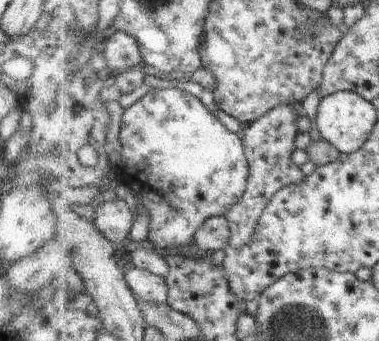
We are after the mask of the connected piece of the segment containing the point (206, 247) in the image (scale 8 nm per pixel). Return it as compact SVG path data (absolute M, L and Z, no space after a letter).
M226 216L213 217L205 221L196 232L194 241L207 255L225 250L230 246L231 233Z

